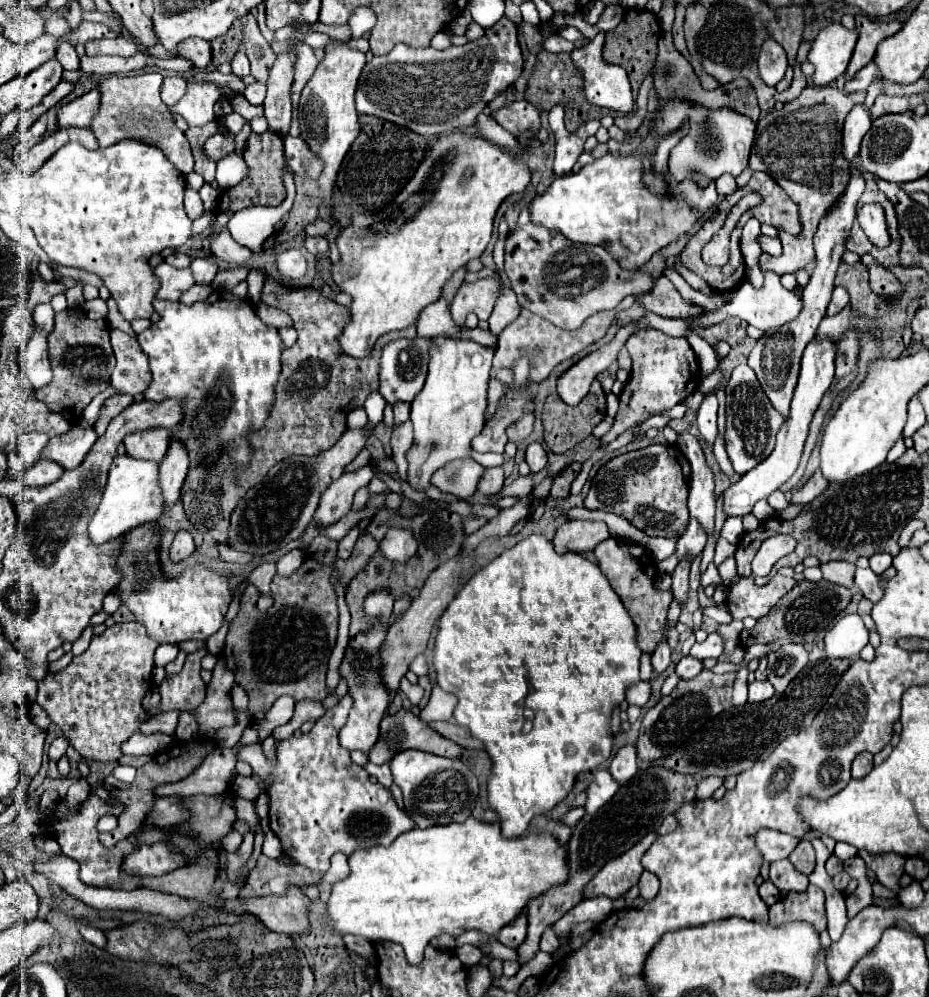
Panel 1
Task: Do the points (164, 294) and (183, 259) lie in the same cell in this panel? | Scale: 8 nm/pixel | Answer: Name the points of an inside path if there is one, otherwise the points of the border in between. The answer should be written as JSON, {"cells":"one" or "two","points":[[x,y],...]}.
{"cells":"two","points":[[164,261],[167,262],[167,264],[174,266],[175,268],[185,269],[190,267]]}

